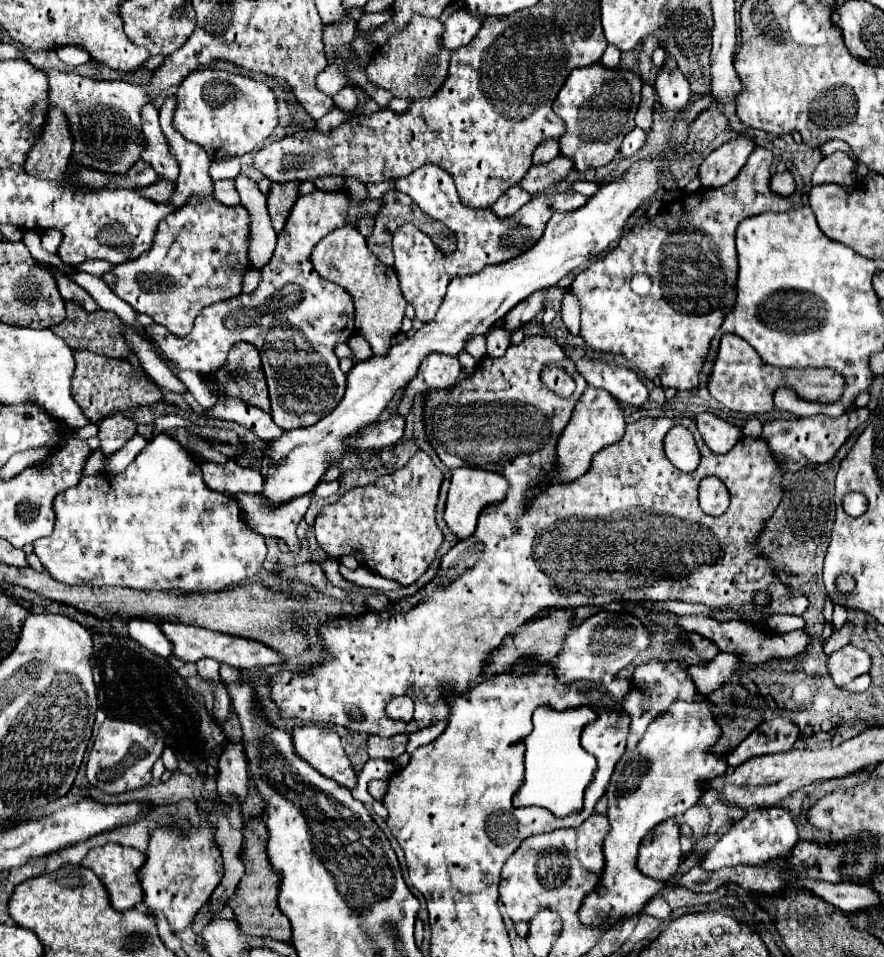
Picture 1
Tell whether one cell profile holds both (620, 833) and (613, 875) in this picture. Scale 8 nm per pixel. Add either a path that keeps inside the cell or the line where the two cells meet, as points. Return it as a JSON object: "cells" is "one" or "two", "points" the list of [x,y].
{"cells":"one","points":[[614,859]]}

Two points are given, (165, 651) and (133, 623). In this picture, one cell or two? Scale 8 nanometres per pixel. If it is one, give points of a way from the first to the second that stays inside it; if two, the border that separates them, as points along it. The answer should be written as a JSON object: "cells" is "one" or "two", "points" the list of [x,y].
{"cells":"one","points":[[148,638]]}

